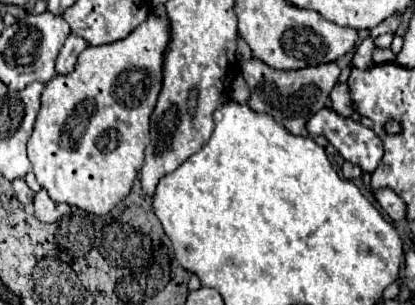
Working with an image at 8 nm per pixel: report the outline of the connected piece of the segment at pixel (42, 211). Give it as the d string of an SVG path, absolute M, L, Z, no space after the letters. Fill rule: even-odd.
M42 189L36 193L34 197L34 215L44 221L44 223L54 223L58 219L62 219L64 215L70 213L70 205L66 203L56 203L50 199L50 195Z

